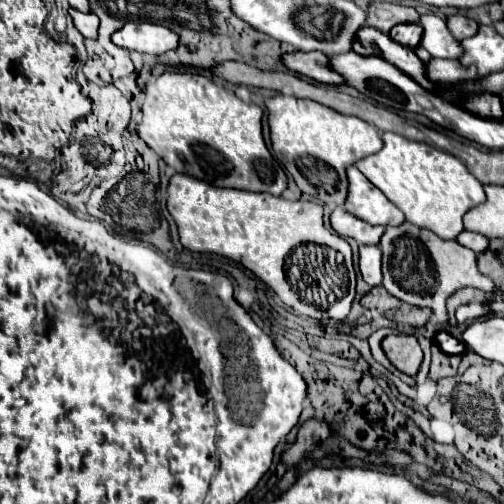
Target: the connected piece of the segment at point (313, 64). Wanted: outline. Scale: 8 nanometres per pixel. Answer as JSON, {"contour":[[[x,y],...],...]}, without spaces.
{"contour":[[[297,51],[295,55],[285,55],[283,63],[287,69],[307,75],[319,83],[325,83],[325,85],[345,83],[345,79],[341,75],[337,75],[337,73],[333,73],[333,69],[329,69],[329,57],[319,51],[311,51],[311,53]]]}

